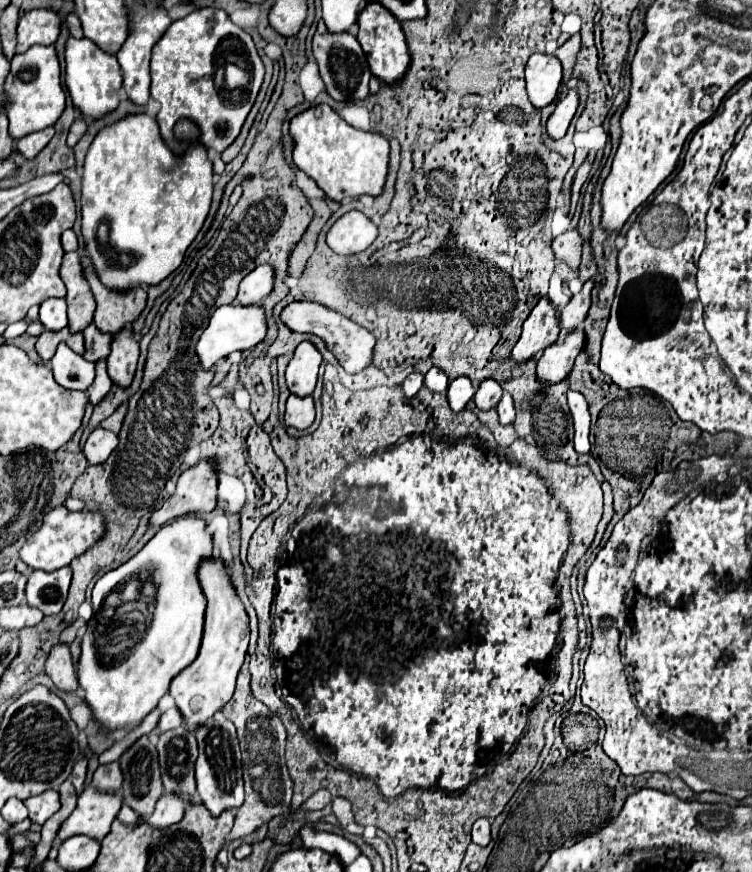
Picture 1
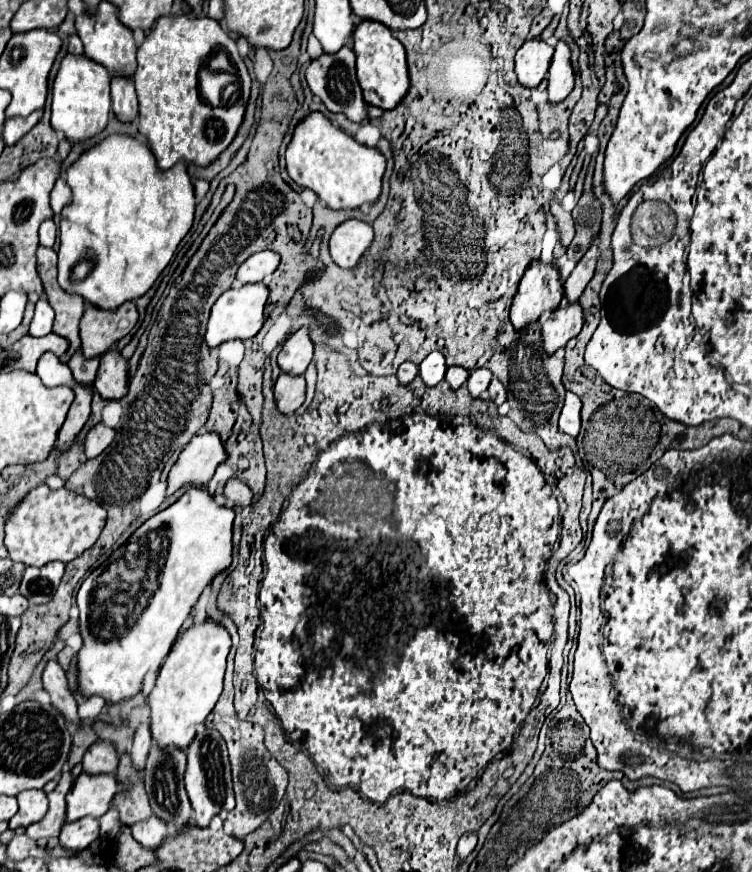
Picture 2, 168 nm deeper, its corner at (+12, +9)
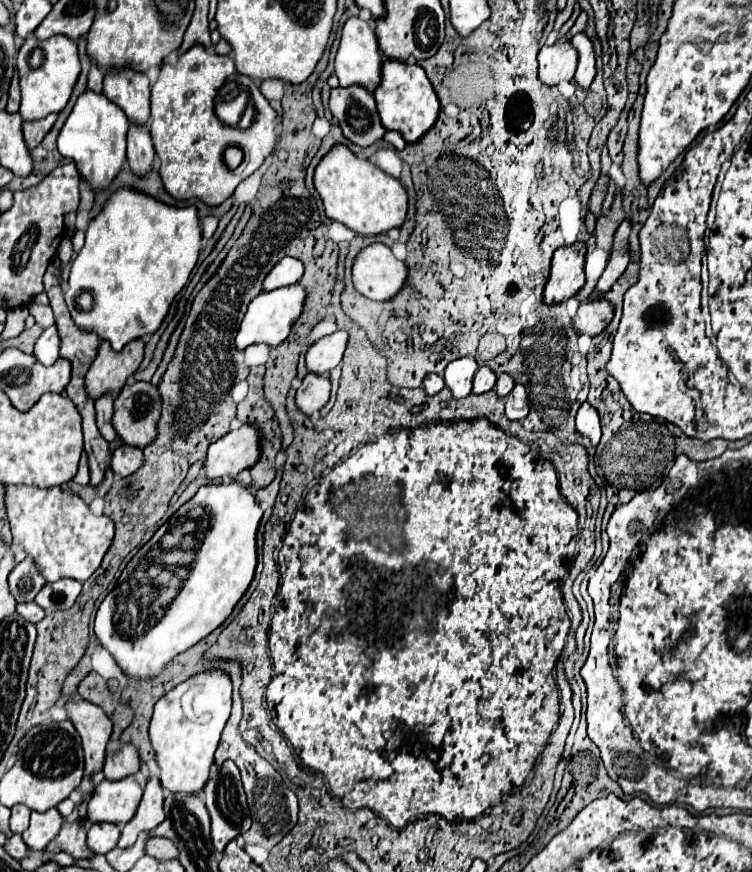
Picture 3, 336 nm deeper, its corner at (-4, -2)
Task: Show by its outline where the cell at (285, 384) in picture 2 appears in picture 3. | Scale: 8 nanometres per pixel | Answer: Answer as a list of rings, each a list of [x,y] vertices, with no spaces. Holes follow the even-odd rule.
[[[306,374],[300,390],[296,392],[296,404],[298,408],[306,414],[312,416],[316,414],[322,406],[326,406],[330,398],[330,376],[328,374]]]

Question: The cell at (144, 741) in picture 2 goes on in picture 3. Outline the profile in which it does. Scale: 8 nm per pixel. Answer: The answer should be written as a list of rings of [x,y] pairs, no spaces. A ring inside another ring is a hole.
[[[152,780],[144,788],[144,796],[142,796],[142,802],[138,806],[136,816],[122,830],[122,836],[118,842],[120,848],[134,846],[140,832],[150,832],[164,820],[162,802],[164,802],[164,792],[162,792],[158,780]]]

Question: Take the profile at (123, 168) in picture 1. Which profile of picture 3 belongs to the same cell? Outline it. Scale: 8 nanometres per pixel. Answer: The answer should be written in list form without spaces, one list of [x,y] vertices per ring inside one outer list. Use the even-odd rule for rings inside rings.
[[[128,188],[118,190],[106,202],[104,210],[90,222],[86,230],[86,244],[70,268],[68,292],[64,294],[64,298],[74,324],[82,332],[92,332],[100,340],[110,342],[112,350],[116,352],[120,352],[132,340],[144,338],[146,334],[154,334],[160,328],[162,320],[166,318],[170,304],[174,302],[178,292],[188,284],[190,272],[198,260],[200,242],[202,242],[202,234],[194,206],[172,208],[146,194],[138,194]],[[84,290],[88,290],[94,298],[94,306],[88,312],[78,310],[76,304],[78,296]]]

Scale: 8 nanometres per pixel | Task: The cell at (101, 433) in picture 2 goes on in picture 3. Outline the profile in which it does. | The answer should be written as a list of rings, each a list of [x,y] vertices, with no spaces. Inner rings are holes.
[[[126,444],[116,448],[112,454],[112,470],[118,476],[130,476],[132,472],[136,472],[140,466],[144,464],[144,454],[142,450],[136,448],[128,448]]]

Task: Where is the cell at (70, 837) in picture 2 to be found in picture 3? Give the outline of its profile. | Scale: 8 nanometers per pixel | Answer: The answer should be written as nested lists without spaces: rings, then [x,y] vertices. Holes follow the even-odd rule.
[[[92,824],[88,830],[88,848],[94,854],[106,854],[116,848],[120,838],[120,828],[116,824]]]

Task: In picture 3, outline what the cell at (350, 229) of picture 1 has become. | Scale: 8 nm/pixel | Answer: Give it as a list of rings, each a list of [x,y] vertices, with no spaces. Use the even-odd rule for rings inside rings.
[[[384,244],[364,248],[352,268],[354,288],[370,300],[388,302],[406,286],[408,268]]]

